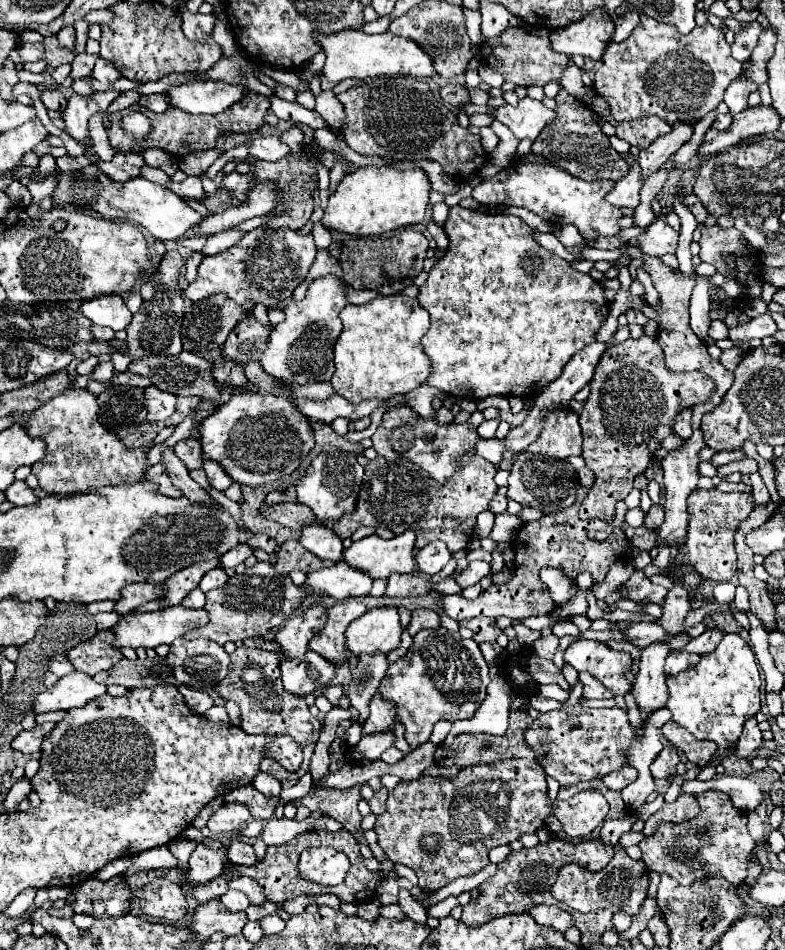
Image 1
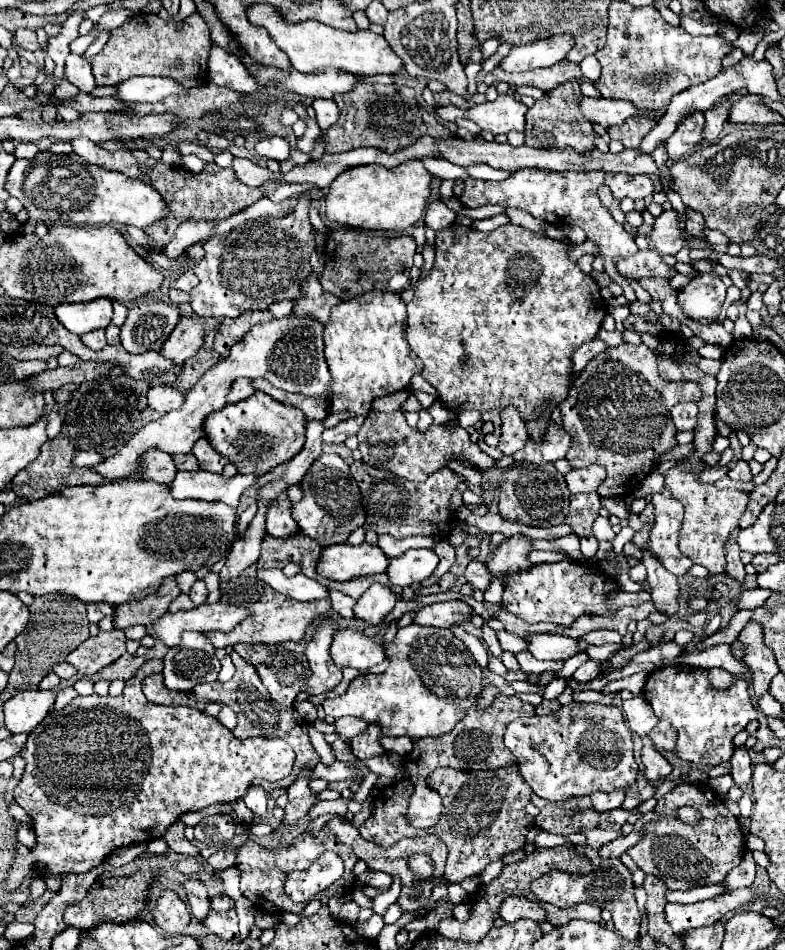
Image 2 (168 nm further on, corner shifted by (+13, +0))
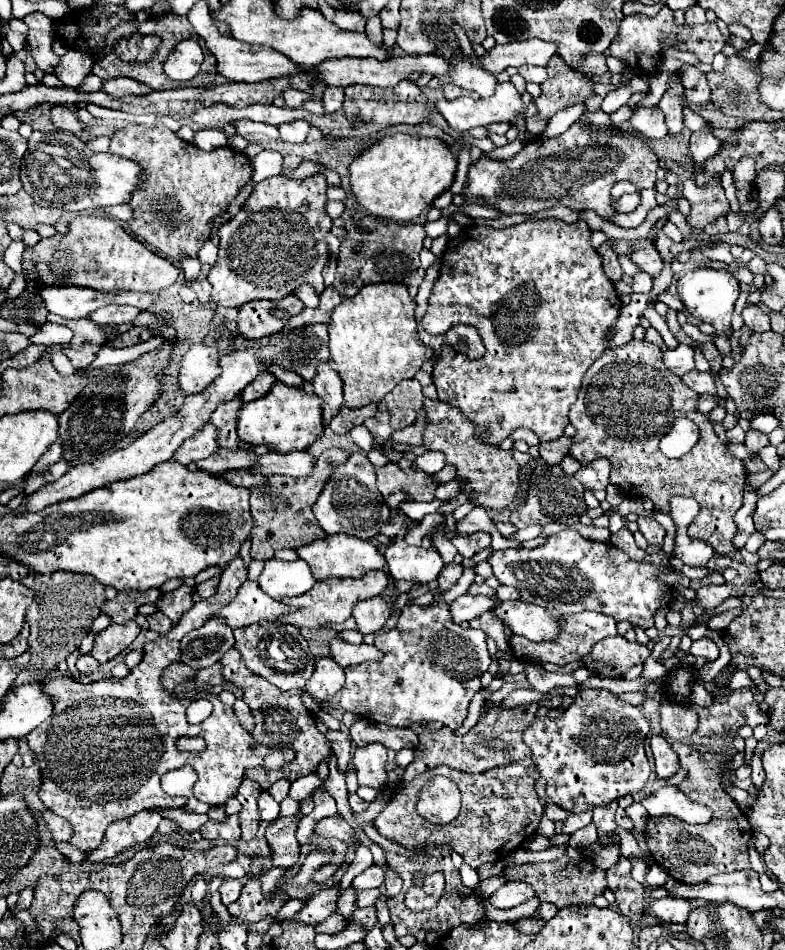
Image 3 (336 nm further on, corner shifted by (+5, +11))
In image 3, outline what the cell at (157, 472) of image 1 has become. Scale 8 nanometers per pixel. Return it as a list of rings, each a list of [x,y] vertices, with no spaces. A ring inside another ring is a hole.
[[[296,451],[288,455],[280,453],[264,453],[256,457],[256,465],[248,467],[246,471],[252,475],[292,475],[292,477],[302,477],[310,475],[314,467],[314,459],[306,451]]]

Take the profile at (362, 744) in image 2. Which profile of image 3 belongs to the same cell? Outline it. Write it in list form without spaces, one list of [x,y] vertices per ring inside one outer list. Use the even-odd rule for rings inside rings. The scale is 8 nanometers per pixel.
[[[370,743],[362,749],[356,749],[352,763],[356,767],[360,785],[368,785],[378,791],[386,783],[386,747],[382,743]]]

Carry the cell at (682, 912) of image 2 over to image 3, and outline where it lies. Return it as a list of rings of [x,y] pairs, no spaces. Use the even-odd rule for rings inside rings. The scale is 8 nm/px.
[[[662,897],[652,901],[650,913],[658,921],[668,921],[668,923],[686,923],[688,915],[692,911],[692,905],[688,899],[674,899],[674,897]]]

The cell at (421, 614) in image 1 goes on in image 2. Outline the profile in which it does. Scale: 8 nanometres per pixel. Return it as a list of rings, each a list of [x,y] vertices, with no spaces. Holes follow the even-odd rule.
[[[436,602],[432,606],[424,606],[422,610],[416,612],[416,624],[420,626],[438,626],[438,628],[452,628],[460,626],[464,620],[470,620],[474,610],[462,602]]]

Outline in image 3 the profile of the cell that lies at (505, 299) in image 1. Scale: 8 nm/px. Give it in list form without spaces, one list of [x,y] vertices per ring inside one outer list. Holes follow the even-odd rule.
[[[528,219],[528,221],[520,223],[520,225],[512,225],[512,227],[506,227],[506,229],[494,229],[494,227],[476,225],[463,227],[460,235],[453,239],[456,243],[448,243],[448,247],[446,247],[446,251],[442,255],[440,277],[438,277],[438,281],[432,287],[432,295],[428,299],[428,311],[422,317],[422,327],[424,327],[424,331],[428,331],[432,335],[440,335],[440,333],[448,331],[450,325],[456,325],[456,323],[474,325],[478,329],[482,341],[484,341],[486,353],[484,353],[482,359],[468,361],[468,357],[464,353],[456,353],[452,347],[444,345],[440,355],[434,359],[434,373],[432,373],[432,379],[434,379],[436,391],[438,391],[438,399],[462,409],[462,413],[466,413],[466,417],[476,425],[476,435],[482,441],[490,443],[490,445],[496,445],[496,443],[504,441],[518,427],[532,429],[538,435],[540,441],[554,441],[554,439],[558,439],[560,435],[564,435],[564,427],[568,425],[568,411],[570,411],[572,401],[576,401],[578,389],[582,385],[582,375],[588,371],[588,367],[608,347],[604,337],[612,329],[612,325],[616,323],[616,317],[618,317],[620,307],[622,307],[612,281],[602,271],[600,255],[590,245],[590,229],[588,229],[588,225],[584,221],[576,221],[576,225],[570,225],[570,223],[564,223],[560,219]],[[484,237],[486,237],[486,241],[484,241]],[[498,417],[502,419],[502,425],[498,425],[500,423],[500,421],[496,421]],[[486,429],[490,431],[490,435],[484,433]]]

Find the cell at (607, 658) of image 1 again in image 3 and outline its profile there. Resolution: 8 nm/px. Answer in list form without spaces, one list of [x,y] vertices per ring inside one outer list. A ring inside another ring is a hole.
[[[504,601],[494,609],[496,615],[510,625],[514,635],[522,635],[530,641],[554,641],[560,633],[560,621],[548,609],[522,601]]]

